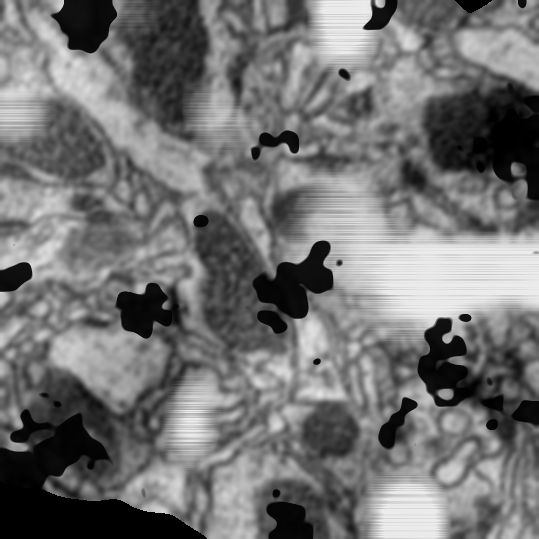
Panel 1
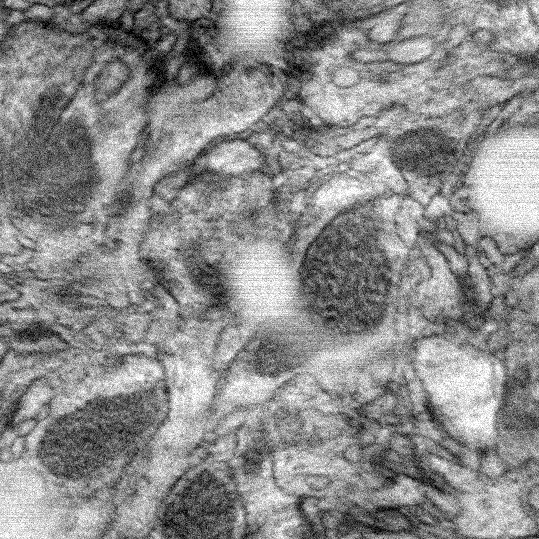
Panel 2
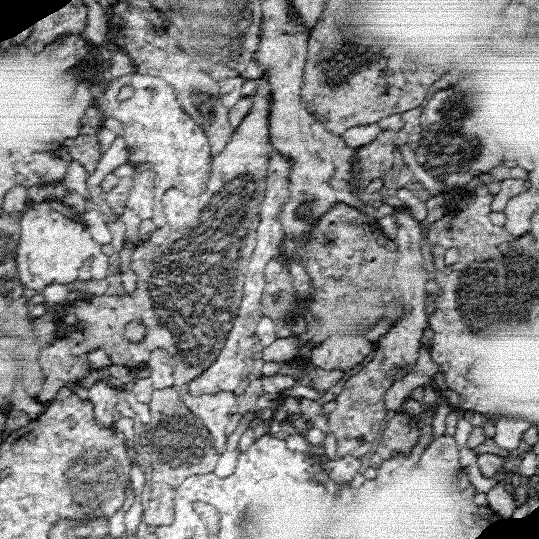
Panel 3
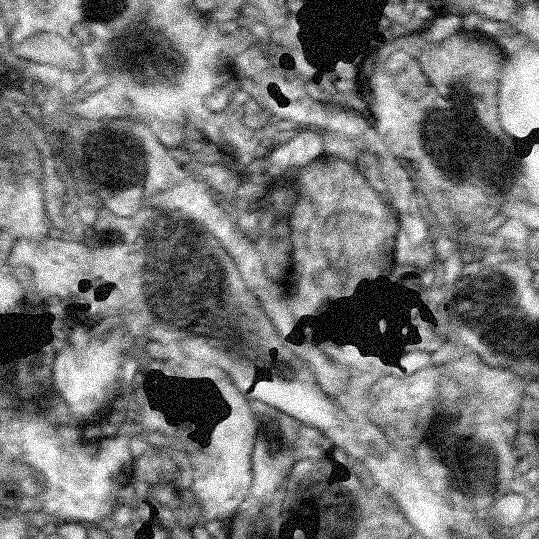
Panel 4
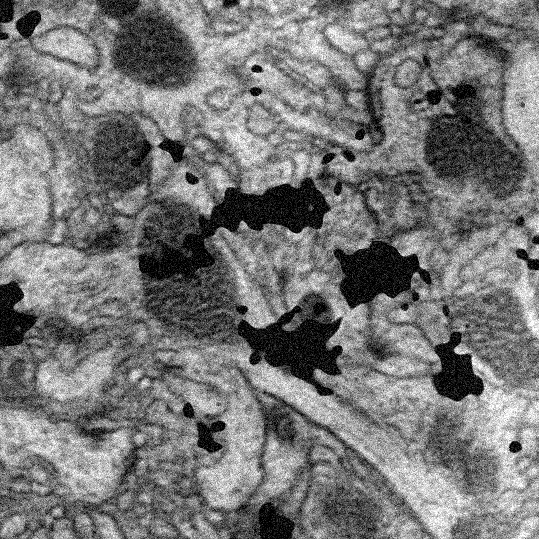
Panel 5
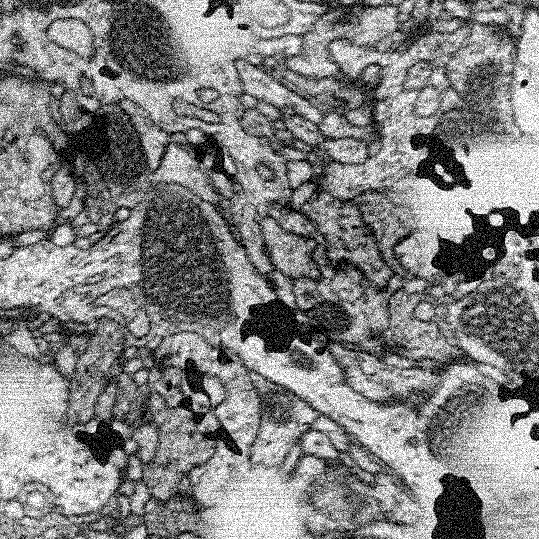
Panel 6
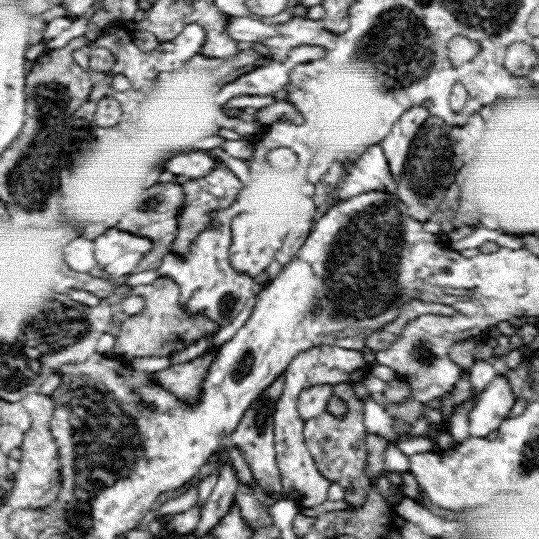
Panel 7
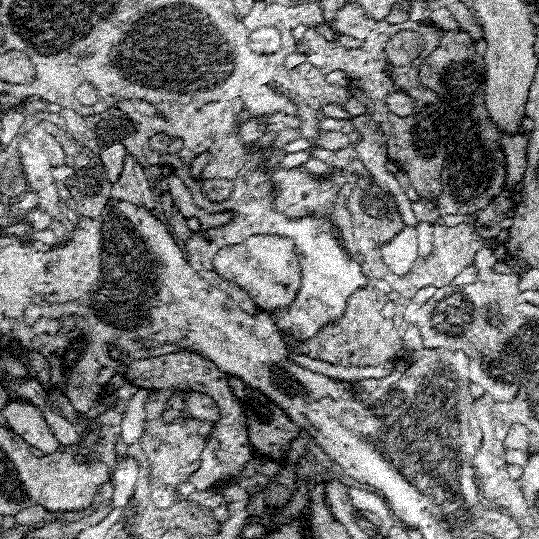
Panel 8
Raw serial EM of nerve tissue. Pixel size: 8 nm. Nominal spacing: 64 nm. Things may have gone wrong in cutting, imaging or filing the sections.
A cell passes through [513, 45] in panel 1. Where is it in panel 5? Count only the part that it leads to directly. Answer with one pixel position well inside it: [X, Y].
[533, 96]

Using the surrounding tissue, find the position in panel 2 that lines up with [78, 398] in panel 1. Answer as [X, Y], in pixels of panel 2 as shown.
[512, 407]

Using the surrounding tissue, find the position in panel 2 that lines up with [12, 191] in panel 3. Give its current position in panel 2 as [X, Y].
[496, 469]

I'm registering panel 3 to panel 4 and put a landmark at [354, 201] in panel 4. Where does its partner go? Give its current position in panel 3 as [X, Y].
[361, 277]

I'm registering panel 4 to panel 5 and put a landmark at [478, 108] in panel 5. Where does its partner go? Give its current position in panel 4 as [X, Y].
[473, 103]

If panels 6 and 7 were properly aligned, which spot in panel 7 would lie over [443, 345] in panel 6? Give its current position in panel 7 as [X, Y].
[118, 345]

